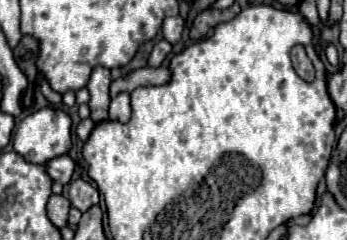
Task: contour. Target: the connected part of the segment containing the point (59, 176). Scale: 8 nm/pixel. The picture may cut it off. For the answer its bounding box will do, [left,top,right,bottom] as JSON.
[47,155,75,185]

